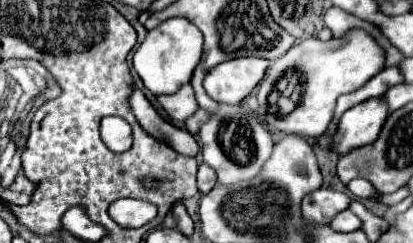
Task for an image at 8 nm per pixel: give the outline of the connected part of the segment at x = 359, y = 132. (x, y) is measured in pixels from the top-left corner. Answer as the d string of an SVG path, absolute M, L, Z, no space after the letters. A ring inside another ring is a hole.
M376 97L348 109L338 121L338 129L332 137L334 143L332 151L336 155L346 155L352 149L368 145L378 137L386 117L388 117L388 105L384 97Z

